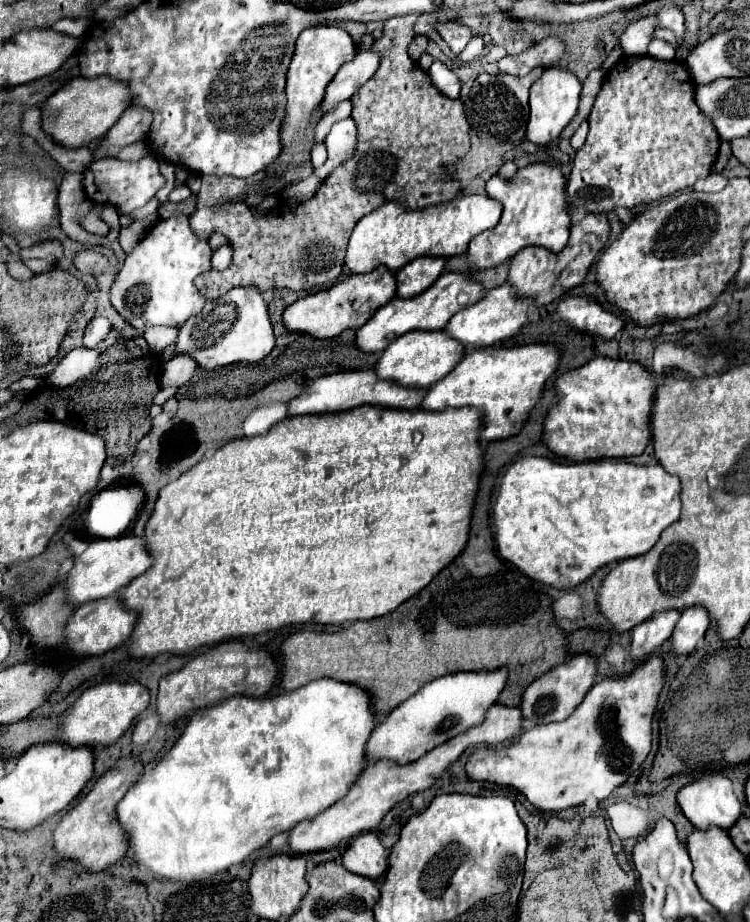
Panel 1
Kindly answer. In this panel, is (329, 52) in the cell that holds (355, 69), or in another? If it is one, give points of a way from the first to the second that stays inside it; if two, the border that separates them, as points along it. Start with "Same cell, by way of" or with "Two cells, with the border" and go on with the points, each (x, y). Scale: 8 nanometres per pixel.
Two cells, with the border (320, 109), (329, 83), (335, 78), (337, 71), (345, 63), (355, 58), (359, 49)

